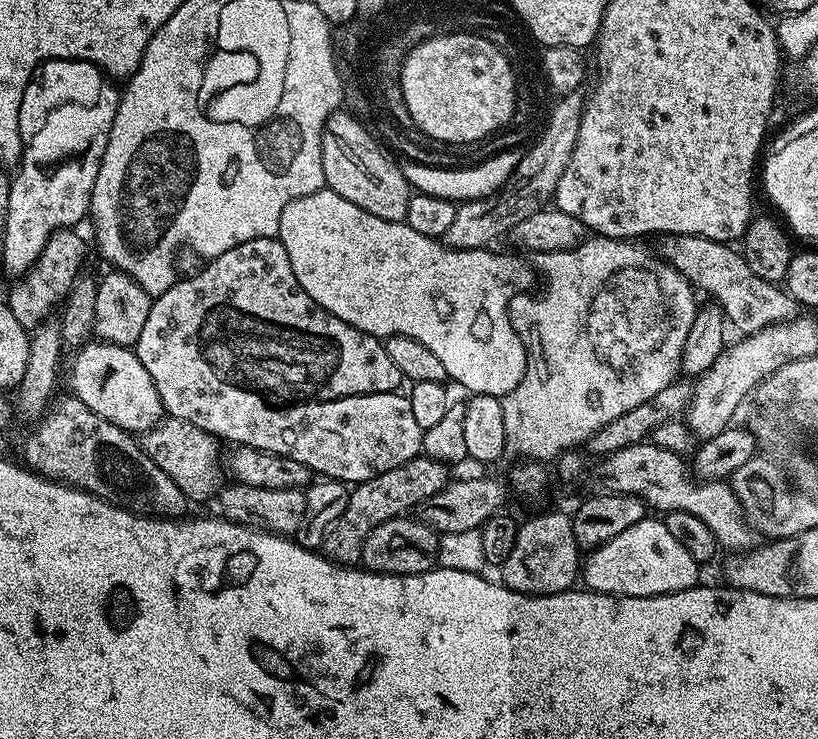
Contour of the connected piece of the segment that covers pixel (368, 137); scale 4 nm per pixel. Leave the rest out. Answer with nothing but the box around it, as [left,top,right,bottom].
[322,110,413,222]

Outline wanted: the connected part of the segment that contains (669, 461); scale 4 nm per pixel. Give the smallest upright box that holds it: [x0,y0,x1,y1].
[600,442,754,553]

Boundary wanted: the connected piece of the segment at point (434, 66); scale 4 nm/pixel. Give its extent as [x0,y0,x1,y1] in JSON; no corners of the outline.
[400,30,516,146]

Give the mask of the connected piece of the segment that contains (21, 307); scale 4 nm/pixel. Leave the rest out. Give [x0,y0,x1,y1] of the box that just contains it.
[6,228,88,329]

